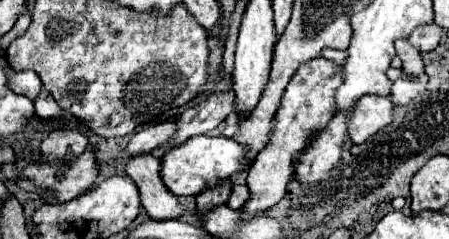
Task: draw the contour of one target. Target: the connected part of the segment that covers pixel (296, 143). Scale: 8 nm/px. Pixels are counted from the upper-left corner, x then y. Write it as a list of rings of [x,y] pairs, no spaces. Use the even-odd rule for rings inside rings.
[[[312,58],[298,68],[288,88],[284,90],[280,108],[274,116],[272,142],[264,146],[264,150],[256,156],[252,168],[248,170],[246,184],[254,192],[254,196],[242,210],[268,210],[284,198],[286,184],[292,178],[292,158],[296,156],[296,150],[304,146],[304,130],[308,130],[308,126],[324,126],[324,122],[332,118],[332,94],[339,86],[340,66],[326,58]]]

